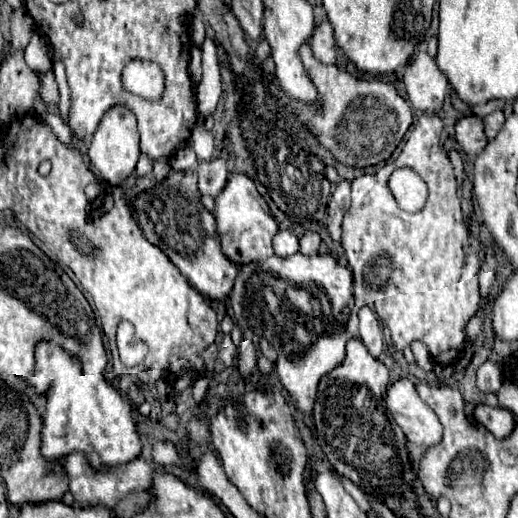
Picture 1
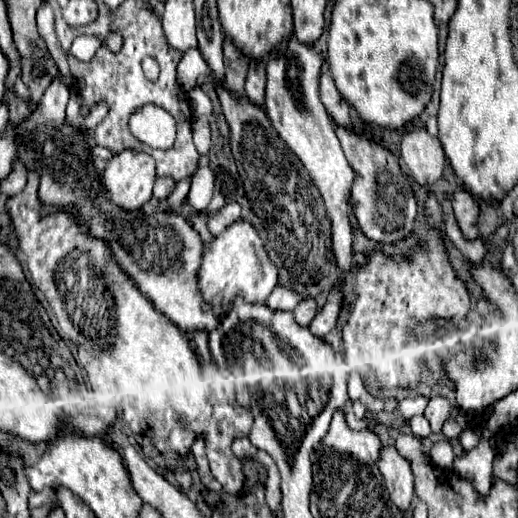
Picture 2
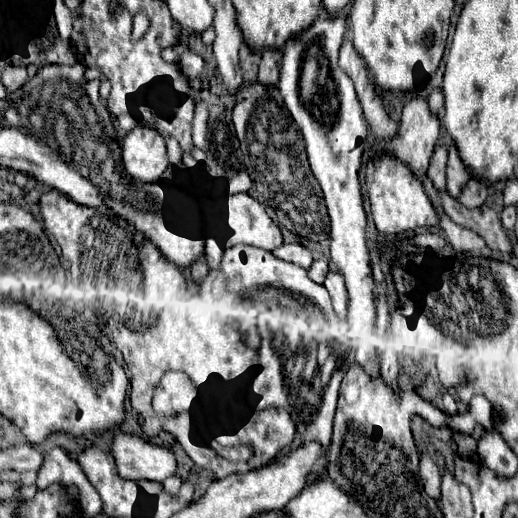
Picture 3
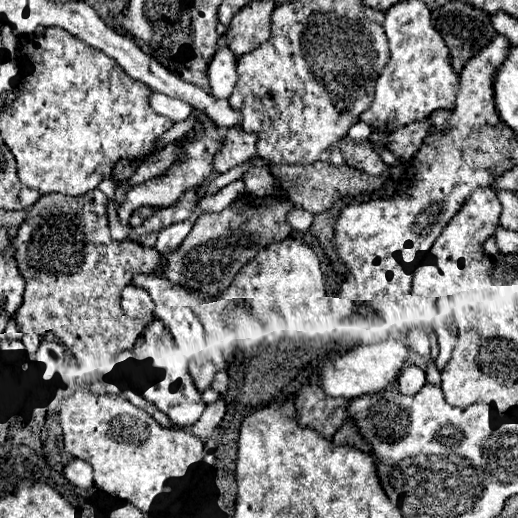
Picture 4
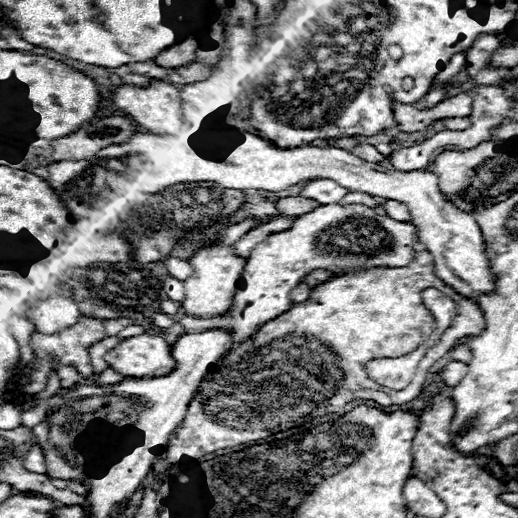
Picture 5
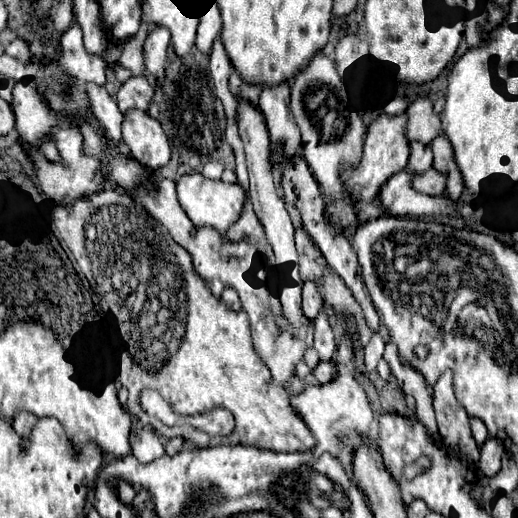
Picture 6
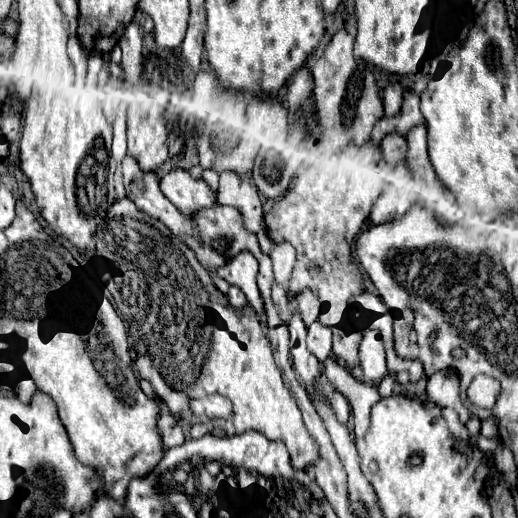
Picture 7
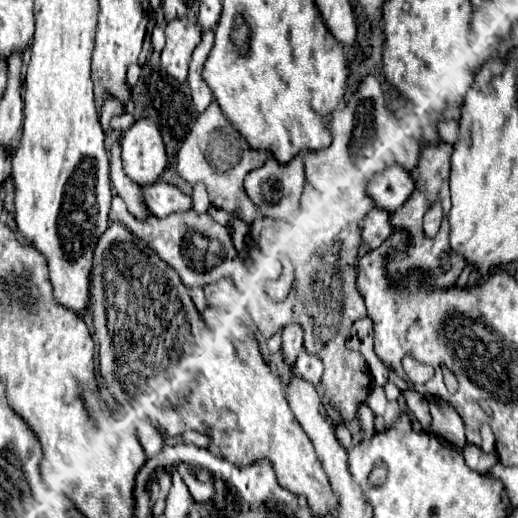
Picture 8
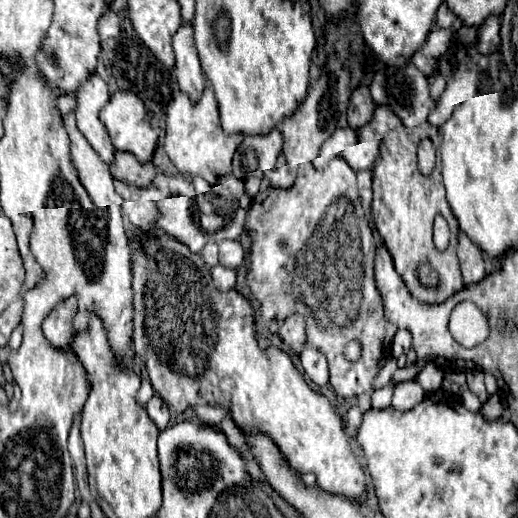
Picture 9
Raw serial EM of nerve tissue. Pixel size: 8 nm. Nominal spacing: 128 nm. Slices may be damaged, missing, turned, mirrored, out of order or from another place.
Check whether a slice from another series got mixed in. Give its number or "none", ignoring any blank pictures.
4

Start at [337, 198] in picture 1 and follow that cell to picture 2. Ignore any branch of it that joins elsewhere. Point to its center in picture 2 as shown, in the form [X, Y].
[324, 323]

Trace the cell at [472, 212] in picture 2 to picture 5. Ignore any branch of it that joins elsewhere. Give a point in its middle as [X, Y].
[174, 56]

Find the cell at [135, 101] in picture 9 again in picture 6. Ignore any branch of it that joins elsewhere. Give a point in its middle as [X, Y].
[148, 141]

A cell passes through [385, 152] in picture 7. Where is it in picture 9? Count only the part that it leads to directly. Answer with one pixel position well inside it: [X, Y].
[360, 111]

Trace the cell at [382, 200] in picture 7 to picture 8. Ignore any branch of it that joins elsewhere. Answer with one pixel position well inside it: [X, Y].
[375, 230]

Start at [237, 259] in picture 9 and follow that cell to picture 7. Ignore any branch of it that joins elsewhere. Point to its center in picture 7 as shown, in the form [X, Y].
[243, 272]

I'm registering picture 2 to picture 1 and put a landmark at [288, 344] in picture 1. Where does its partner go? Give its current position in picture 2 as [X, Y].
[275, 412]

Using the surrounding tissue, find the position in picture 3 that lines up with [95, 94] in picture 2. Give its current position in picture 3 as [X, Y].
[103, 75]

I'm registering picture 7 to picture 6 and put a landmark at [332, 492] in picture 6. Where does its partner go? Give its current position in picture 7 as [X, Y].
[316, 509]

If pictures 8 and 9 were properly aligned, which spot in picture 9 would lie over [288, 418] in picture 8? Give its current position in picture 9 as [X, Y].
[300, 397]

